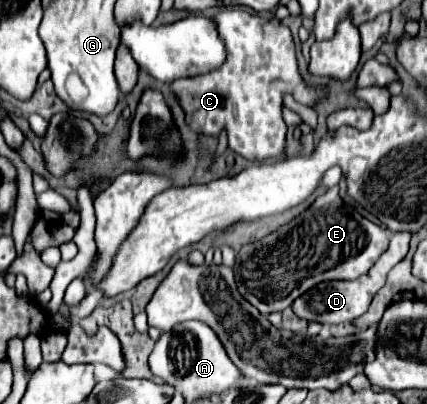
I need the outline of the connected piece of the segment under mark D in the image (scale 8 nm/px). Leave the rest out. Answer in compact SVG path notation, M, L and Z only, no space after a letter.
M395 233L391 237L391 247L387 249L387 253L383 253L383 257L375 263L375 267L367 275L363 275L355 281L325 281L325 283L315 285L303 297L295 299L295 303L293 303L295 315L305 321L317 321L321 325L339 325L339 323L347 323L347 321L361 317L369 309L377 291L385 285L389 271L407 255L409 239L411 239L411 233Z

